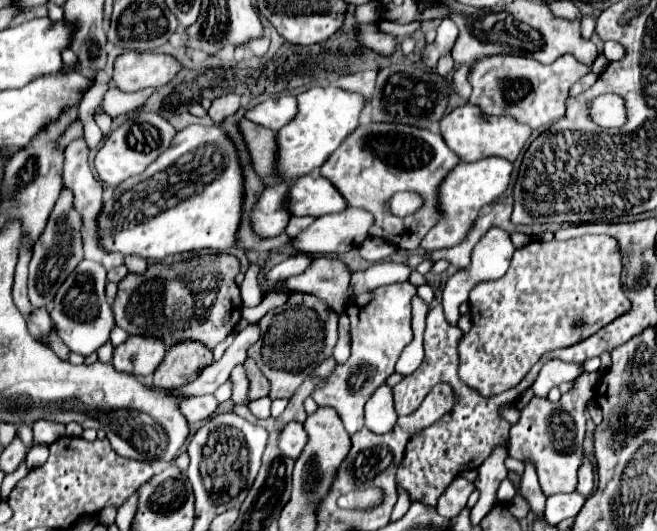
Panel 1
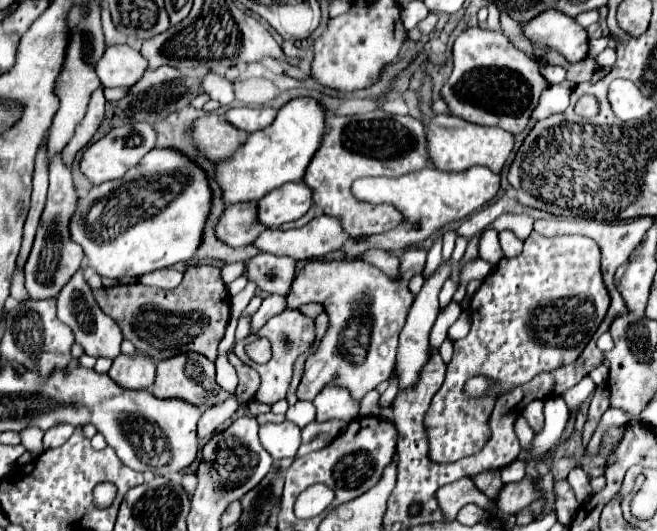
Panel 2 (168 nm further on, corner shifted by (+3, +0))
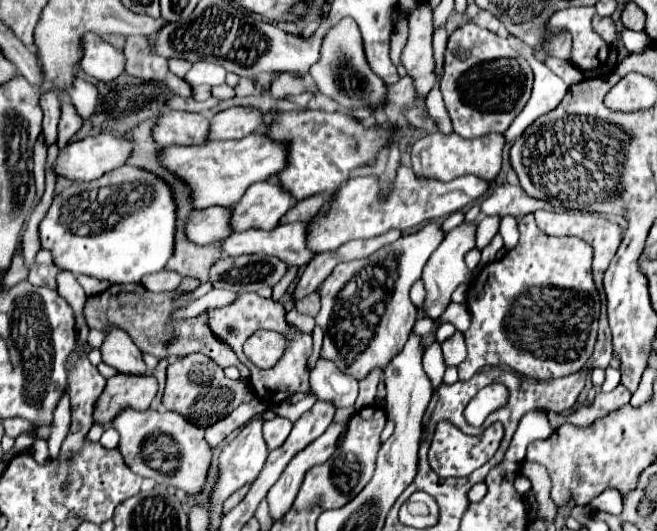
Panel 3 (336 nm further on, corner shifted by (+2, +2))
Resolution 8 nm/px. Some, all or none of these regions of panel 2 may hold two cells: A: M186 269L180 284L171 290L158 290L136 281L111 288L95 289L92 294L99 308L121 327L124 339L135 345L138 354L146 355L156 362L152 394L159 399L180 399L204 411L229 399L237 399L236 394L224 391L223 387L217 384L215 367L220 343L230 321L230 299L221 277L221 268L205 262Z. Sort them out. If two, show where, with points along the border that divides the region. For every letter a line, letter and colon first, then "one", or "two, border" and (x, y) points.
A: two, border (156, 363), (177, 353), (186, 352), (200, 353), (214, 363)

